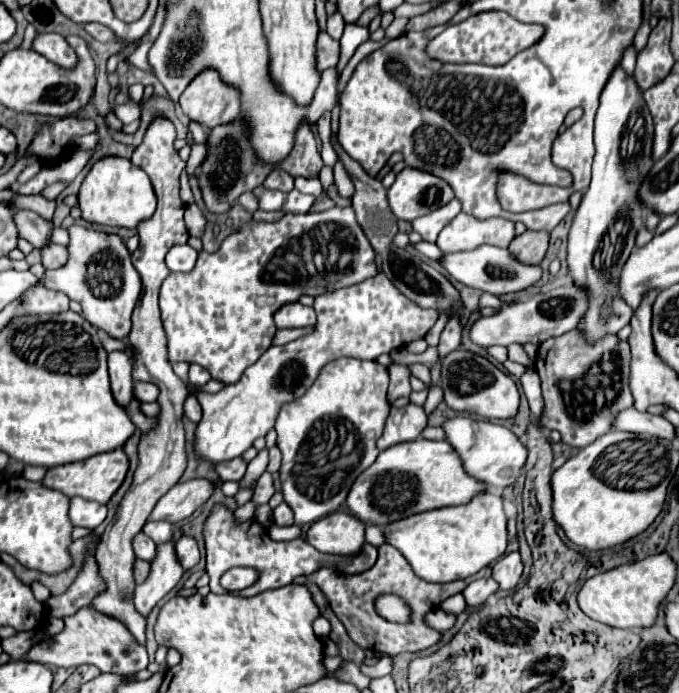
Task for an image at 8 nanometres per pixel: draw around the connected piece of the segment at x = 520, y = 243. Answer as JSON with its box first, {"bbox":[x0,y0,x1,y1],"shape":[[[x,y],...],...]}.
{"bbox":[508,230,548,266],"shape":[[[526,230],[522,236],[516,236],[510,246],[508,252],[522,264],[530,264],[536,266],[542,262],[544,254],[548,248],[548,232],[530,232]]]}

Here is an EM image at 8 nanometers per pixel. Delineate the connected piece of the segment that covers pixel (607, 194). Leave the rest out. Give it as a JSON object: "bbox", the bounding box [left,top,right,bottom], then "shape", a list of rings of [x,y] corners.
{"bbox":[568,66,652,344],"shape":[[[616,66],[608,78],[600,108],[596,112],[594,144],[596,156],[592,166],[592,182],[582,196],[576,210],[570,234],[568,234],[568,272],[574,286],[586,286],[588,290],[588,310],[580,320],[580,328],[586,332],[590,344],[602,340],[608,334],[618,334],[626,324],[630,324],[632,308],[624,302],[618,292],[620,272],[634,248],[634,238],[644,224],[642,204],[634,200],[634,192],[642,176],[652,168],[650,144],[652,144],[652,116],[642,98],[642,90],[634,76]]]}

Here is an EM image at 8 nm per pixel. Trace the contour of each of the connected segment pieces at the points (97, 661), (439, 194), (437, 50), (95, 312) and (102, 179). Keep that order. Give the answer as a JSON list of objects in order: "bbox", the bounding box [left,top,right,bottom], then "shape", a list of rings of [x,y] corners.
[{"bbox":[24,606,148,674],"shape":[[[90,606],[80,608],[74,616],[64,618],[64,622],[66,626],[60,634],[56,634],[48,642],[46,640],[36,642],[24,656],[24,660],[56,668],[76,668],[82,664],[94,664],[102,672],[114,672],[114,674],[134,674],[148,666],[146,648],[134,644],[134,640],[130,640],[130,634],[126,632],[126,628],[122,628],[122,624],[110,620],[108,616],[102,616],[100,612],[94,612],[94,608]]]},{"bbox":[388,166,454,222],"shape":[[[408,166],[398,172],[394,184],[388,188],[388,204],[392,214],[406,222],[446,206],[452,198],[454,192],[444,180]]]},{"bbox":[426,10,544,66],"shape":[[[490,10],[482,14],[474,14],[460,24],[448,26],[442,34],[432,38],[426,44],[426,54],[438,62],[476,62],[488,66],[506,64],[512,56],[526,50],[528,46],[536,44],[544,34],[544,26],[540,24],[524,24],[508,16],[506,12]]]},{"bbox":[42,224,142,340],"shape":[[[78,224],[68,226],[68,234],[68,262],[56,270],[46,270],[42,284],[50,290],[58,290],[70,296],[70,300],[82,306],[82,316],[90,324],[122,340],[130,332],[130,316],[142,292],[140,276],[132,266],[124,240],[118,234],[106,234],[102,230],[84,228]]]},{"bbox":[78,156,156,228],"shape":[[[104,156],[94,162],[80,186],[78,202],[84,220],[94,224],[128,228],[136,228],[138,222],[146,220],[156,208],[156,196],[150,178],[146,176],[146,172],[142,172],[142,168],[134,166],[128,158],[122,156]]]}]

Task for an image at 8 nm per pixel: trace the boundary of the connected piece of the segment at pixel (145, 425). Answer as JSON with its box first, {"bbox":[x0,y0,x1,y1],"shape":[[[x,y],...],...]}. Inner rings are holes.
{"bbox":[128,396,156,434],"shape":[[[132,396],[132,402],[130,402],[130,406],[128,406],[128,414],[130,414],[132,422],[138,426],[138,430],[140,430],[142,434],[150,432],[150,430],[156,426],[156,420],[150,418],[150,416],[146,416],[146,414],[140,410],[140,402],[138,402],[134,396]]]}

